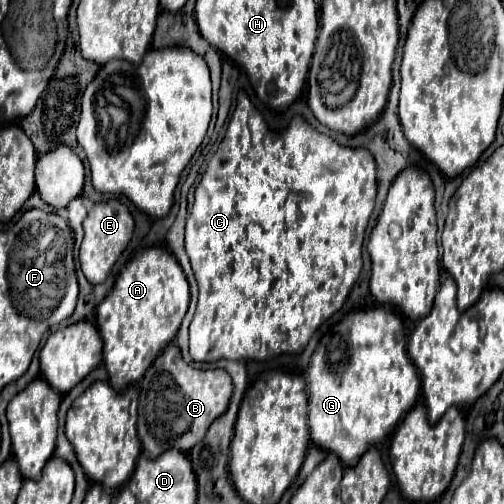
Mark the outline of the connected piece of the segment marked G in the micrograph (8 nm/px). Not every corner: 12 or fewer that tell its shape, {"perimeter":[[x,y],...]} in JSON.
{"perimeter":[[356,310],[308,368],[310,438],[344,466],[420,394],[402,318]]}

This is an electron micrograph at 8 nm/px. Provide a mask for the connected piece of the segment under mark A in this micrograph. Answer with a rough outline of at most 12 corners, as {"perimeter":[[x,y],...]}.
{"perimeter":[[142,250],[96,310],[114,390],[174,340],[188,280]]}

